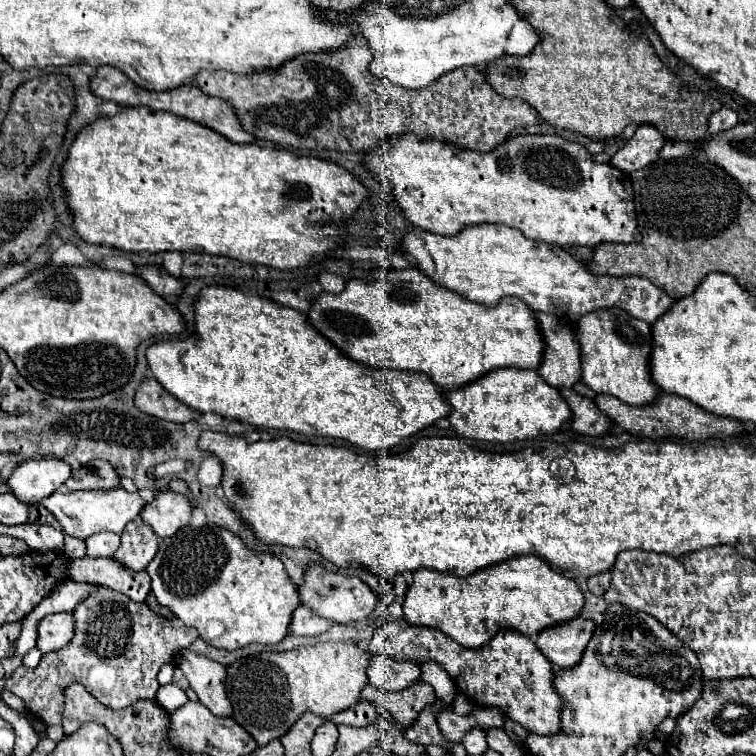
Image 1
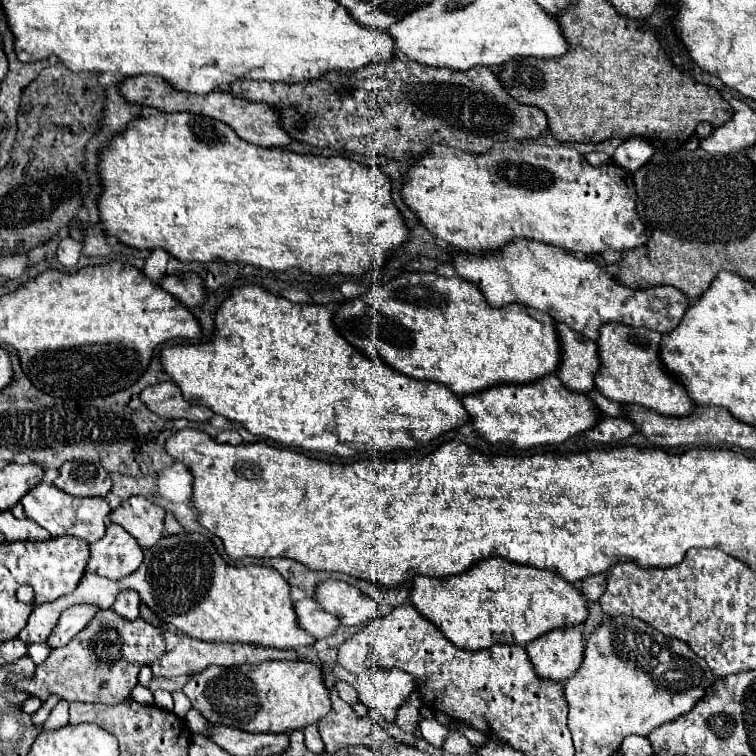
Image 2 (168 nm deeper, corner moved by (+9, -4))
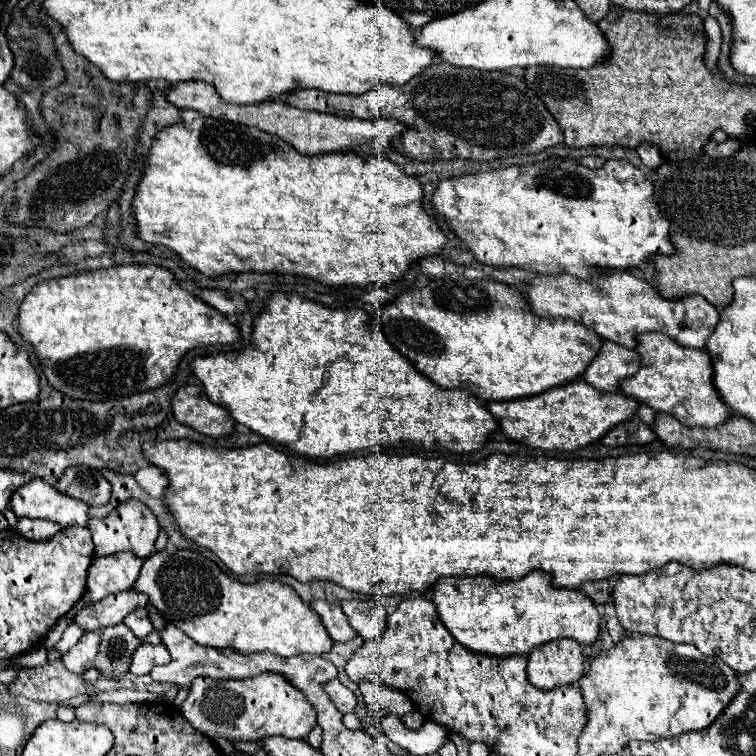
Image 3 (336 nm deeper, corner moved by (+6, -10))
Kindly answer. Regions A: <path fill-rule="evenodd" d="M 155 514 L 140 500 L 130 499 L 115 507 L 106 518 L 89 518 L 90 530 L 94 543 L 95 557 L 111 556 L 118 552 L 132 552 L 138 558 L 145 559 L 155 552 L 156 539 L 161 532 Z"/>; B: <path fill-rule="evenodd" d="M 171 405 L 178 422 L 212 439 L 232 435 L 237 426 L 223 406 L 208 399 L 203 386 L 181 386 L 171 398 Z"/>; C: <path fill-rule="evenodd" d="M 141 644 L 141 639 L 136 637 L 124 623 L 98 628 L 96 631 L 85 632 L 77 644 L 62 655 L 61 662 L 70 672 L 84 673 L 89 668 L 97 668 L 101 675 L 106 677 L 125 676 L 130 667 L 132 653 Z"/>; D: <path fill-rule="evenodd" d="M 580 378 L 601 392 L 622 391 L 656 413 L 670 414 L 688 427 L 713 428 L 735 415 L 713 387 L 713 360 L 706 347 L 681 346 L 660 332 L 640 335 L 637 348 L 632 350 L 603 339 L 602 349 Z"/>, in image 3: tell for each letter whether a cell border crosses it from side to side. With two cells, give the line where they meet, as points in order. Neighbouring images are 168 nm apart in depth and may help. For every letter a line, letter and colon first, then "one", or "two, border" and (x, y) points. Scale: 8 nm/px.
A: one
B: one
C: one
D: two, border (635, 349), (640, 357), (639, 368), (619, 384), (620, 390)

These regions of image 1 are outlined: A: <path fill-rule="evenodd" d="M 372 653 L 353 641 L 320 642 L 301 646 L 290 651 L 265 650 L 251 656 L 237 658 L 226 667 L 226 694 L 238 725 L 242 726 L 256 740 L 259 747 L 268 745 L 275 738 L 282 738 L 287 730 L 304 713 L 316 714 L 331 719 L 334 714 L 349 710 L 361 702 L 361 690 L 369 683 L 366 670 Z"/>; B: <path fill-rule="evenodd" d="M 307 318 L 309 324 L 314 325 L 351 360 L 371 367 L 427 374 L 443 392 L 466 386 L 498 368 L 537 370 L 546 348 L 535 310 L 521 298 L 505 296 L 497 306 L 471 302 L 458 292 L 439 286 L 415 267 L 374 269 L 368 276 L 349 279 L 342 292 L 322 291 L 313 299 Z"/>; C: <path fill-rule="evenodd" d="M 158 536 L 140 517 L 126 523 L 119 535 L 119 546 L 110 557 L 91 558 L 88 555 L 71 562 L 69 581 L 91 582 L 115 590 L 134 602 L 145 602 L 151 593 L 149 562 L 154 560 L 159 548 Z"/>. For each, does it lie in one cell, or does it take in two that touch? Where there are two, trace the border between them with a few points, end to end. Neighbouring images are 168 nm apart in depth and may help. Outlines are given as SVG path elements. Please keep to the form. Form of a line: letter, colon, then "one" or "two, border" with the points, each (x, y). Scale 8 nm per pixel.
A: one
B: one
C: two, border (108, 558), (133, 571), (147, 569)

